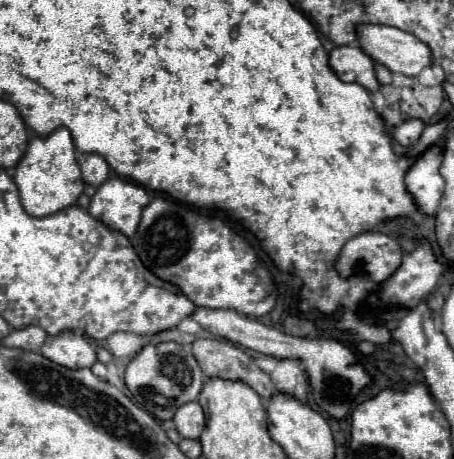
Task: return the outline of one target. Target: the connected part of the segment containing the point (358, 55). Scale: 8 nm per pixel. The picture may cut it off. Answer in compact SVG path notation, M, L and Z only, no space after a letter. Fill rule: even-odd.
M358 45L334 47L330 53L330 67L334 67L334 71L342 81L358 83L366 87L366 91L370 93L380 87L374 73L372 57L366 55Z

